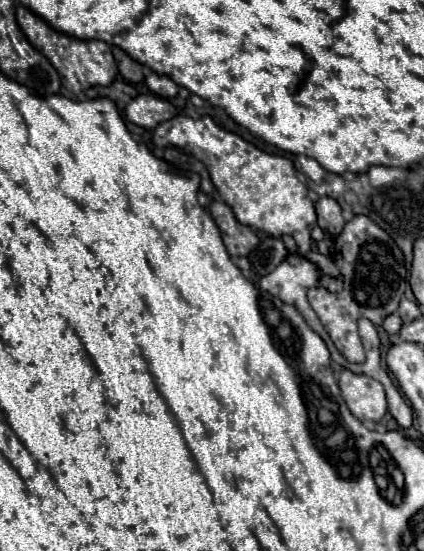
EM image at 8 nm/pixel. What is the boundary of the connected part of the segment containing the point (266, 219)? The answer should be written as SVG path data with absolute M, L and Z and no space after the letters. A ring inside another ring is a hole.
M177 115L155 127L153 143L159 148L173 146L181 151L189 151L195 159L199 159L209 169L215 189L219 191L221 199L233 209L235 219L241 225L255 227L273 237L291 235L301 255L311 249L315 207L307 197L307 187L297 179L291 159L269 155L257 149L253 143L247 143L239 135L225 131L211 117L194 119Z

